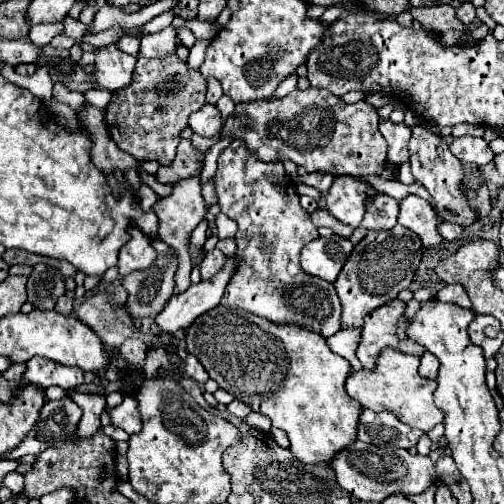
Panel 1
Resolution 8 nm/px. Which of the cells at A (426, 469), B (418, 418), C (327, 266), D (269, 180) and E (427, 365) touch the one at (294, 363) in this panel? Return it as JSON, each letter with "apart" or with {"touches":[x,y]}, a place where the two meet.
{"A":{"touches":[342,450]},"B":{"touches":[349,394]},"C":"apart","D":{"touches":[272,321]},"E":"apart"}

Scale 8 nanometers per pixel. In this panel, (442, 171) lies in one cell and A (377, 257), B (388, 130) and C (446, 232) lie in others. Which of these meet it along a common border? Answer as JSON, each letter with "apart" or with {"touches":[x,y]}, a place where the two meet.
{"A":"apart","B":{"touches":[408,145]},"C":{"touches":[456,222]}}

